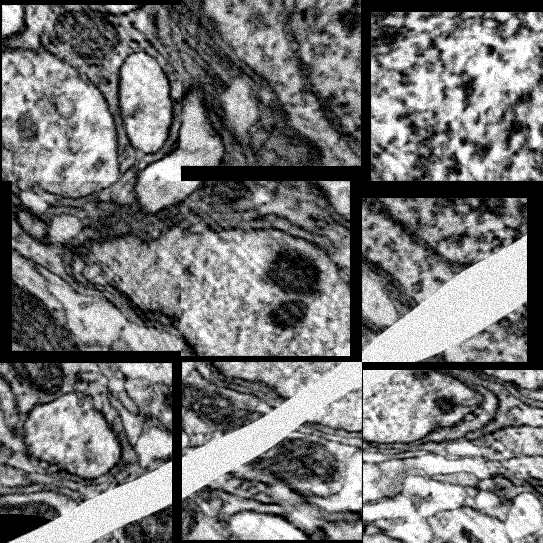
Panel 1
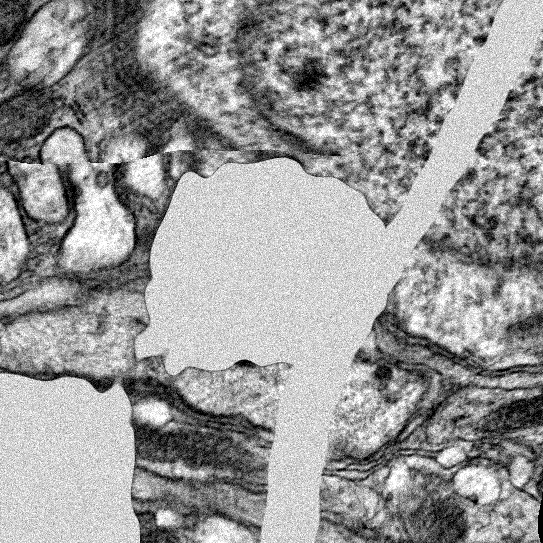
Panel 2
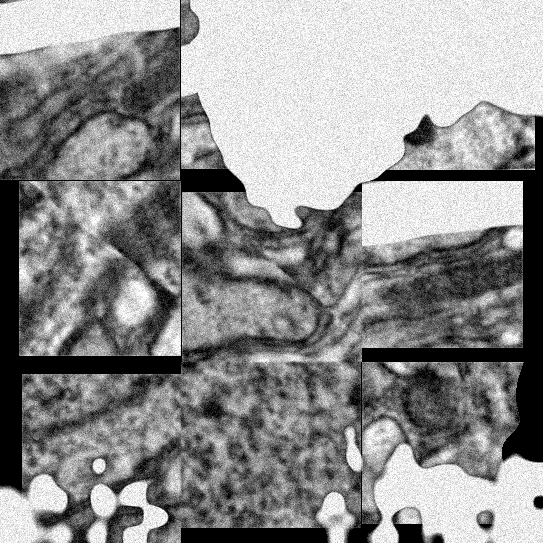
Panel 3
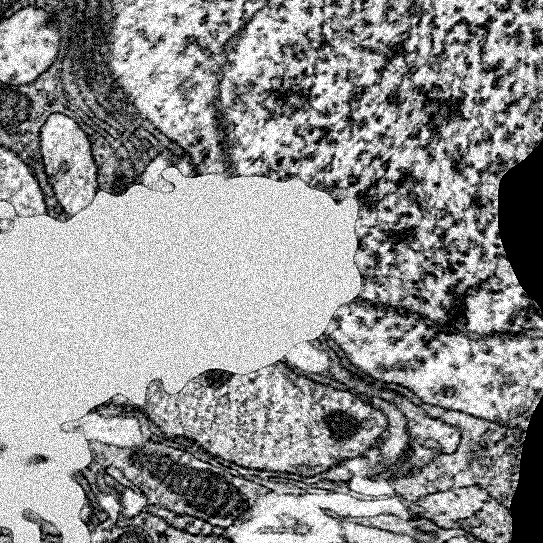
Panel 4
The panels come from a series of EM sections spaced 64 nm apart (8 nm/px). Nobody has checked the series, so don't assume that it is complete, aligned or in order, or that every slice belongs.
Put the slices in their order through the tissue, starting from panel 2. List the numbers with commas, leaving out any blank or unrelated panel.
2, 3, 1, 4

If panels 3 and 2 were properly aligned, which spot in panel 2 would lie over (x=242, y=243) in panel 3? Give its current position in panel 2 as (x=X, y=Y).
(x=39, y=278)

